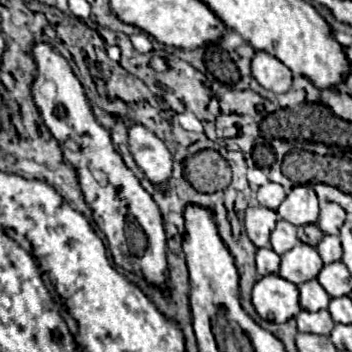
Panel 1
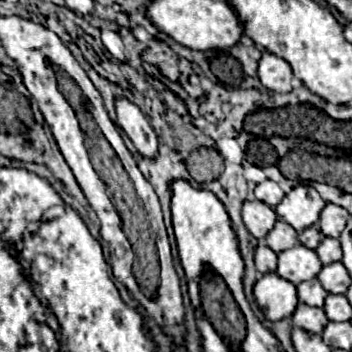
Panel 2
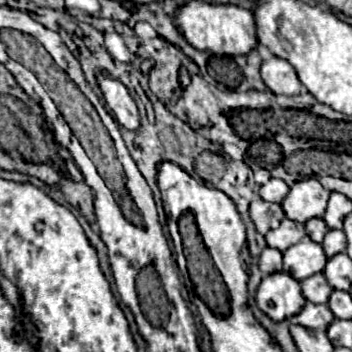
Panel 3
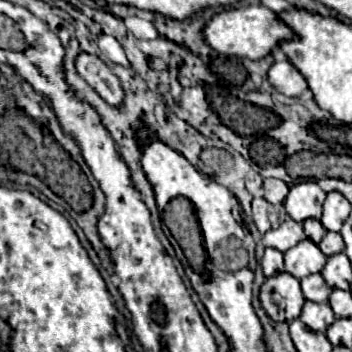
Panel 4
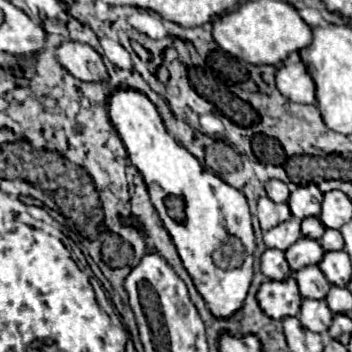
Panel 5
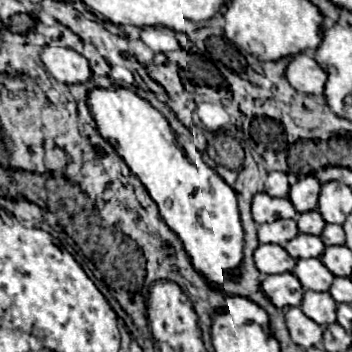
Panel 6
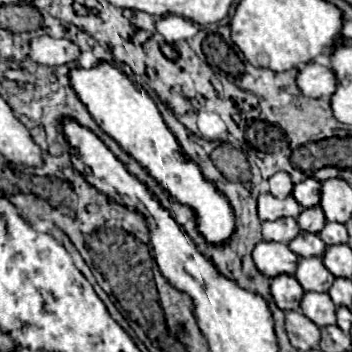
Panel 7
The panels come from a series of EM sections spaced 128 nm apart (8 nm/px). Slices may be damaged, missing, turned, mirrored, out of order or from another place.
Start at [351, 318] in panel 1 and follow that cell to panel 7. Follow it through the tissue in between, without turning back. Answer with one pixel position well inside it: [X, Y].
[343, 293]

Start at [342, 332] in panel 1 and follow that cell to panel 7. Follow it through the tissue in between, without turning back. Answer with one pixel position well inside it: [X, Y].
[346, 318]

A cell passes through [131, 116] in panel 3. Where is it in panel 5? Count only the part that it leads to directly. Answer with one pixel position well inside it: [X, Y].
[79, 59]

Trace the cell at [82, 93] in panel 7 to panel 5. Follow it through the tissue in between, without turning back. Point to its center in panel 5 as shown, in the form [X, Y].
[217, 242]

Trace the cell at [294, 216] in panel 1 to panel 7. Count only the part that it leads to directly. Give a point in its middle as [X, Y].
[308, 193]

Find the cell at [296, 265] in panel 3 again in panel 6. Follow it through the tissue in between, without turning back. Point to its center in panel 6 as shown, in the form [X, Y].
[305, 247]

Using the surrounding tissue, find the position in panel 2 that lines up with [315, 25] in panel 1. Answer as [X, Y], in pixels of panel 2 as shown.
[314, 23]

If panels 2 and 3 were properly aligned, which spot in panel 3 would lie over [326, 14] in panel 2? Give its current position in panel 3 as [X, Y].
[329, 18]

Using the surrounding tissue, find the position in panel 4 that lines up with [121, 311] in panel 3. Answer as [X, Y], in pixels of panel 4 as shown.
[121, 310]

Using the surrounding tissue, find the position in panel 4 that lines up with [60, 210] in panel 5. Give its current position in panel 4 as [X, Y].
[59, 209]

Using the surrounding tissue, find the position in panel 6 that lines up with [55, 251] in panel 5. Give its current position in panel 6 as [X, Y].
[56, 262]

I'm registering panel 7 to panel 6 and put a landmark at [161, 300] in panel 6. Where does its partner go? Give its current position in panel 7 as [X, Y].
[163, 301]

